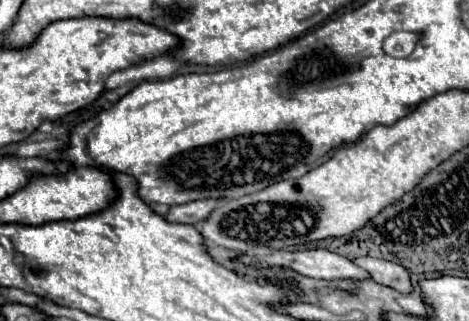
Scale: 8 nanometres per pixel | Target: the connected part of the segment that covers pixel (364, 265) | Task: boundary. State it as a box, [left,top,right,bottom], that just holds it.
[353,257,411,293]

